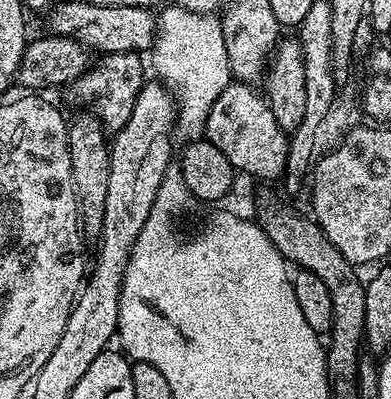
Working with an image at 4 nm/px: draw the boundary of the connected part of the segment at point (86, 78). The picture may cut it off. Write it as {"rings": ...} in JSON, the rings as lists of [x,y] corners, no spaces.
{"rings":[[[108,52],[100,55],[99,60],[90,65],[73,83],[66,85],[67,100],[76,104],[76,109],[92,112],[103,123],[108,133],[114,134],[125,126],[129,114],[133,112],[133,102],[137,102],[137,94],[142,90],[144,57],[138,52]]]}

